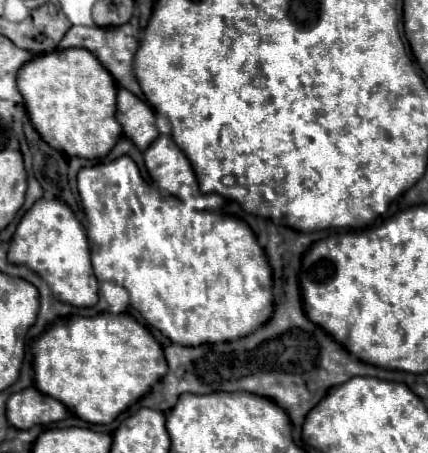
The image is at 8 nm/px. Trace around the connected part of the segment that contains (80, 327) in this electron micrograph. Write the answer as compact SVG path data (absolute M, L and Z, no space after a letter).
M127 313L61 319L31 343L31 353L35 387L61 401L83 421L101 425L111 423L167 373L161 345Z

